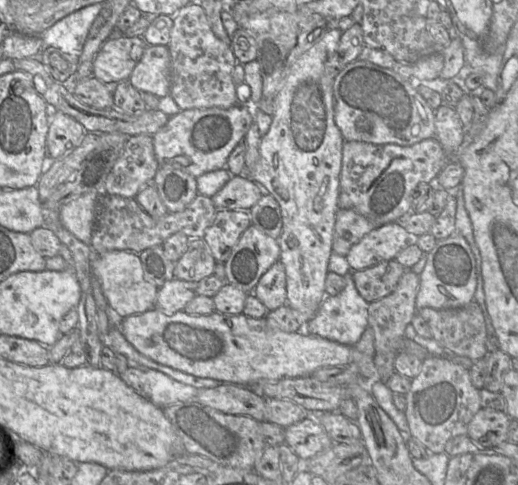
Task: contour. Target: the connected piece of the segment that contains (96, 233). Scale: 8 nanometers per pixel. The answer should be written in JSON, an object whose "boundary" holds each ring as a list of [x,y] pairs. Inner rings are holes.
{"boundary":[[[100,193],[95,206],[90,246],[94,254],[114,250],[141,253],[147,248],[162,245],[168,237],[178,232],[190,239],[203,238],[206,229],[213,223],[217,211],[211,197],[198,194],[184,210],[168,212],[163,217],[154,218],[139,205],[135,198]]]}

